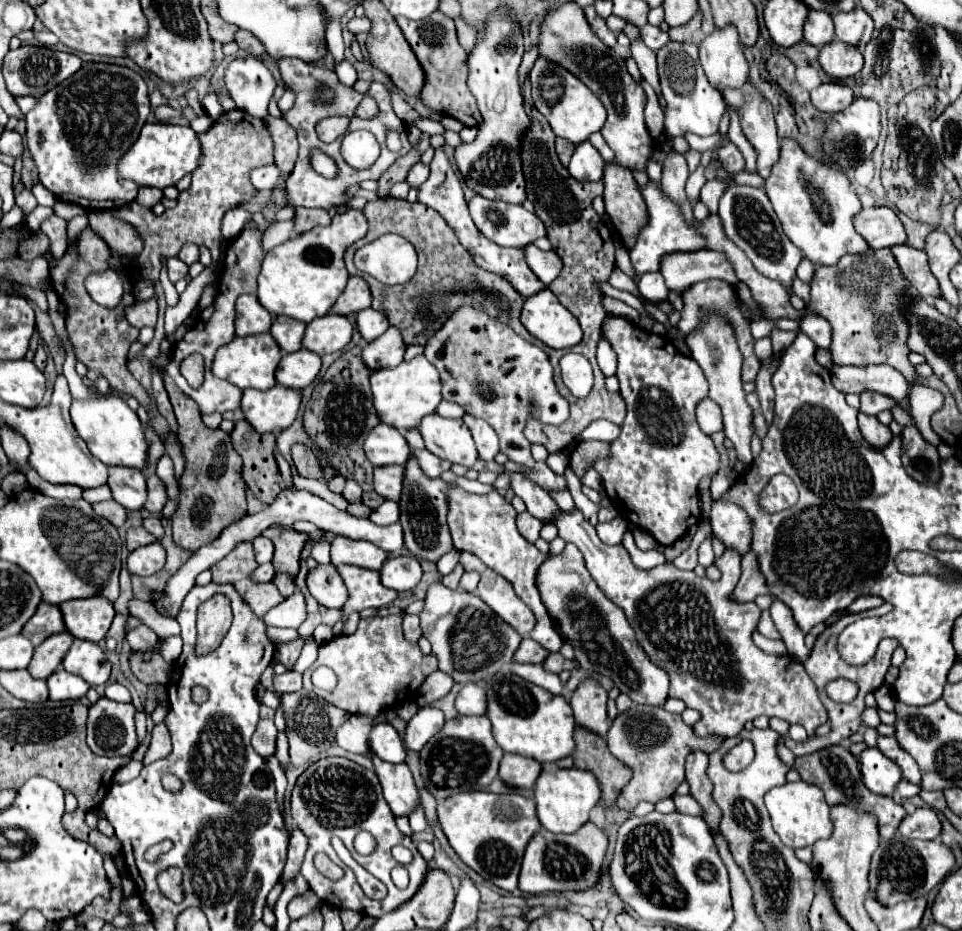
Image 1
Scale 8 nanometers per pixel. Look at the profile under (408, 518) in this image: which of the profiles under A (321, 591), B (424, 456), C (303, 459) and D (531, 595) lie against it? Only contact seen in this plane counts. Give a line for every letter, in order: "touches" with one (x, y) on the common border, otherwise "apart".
A: apart
B: touches (421, 466)
C: apart
D: touches (447, 517)

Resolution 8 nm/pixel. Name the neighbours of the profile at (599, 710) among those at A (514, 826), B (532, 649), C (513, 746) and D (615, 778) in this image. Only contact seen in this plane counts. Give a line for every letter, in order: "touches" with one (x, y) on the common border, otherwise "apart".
A: apart
B: apart
C: touches (572, 713)
D: touches (589, 731)

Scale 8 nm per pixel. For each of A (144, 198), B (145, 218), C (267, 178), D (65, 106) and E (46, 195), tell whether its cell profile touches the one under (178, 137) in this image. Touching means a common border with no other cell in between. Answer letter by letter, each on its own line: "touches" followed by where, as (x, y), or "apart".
A: touches (151, 186)
B: touches (200, 153)
C: apart
D: touches (124, 153)
E: apart

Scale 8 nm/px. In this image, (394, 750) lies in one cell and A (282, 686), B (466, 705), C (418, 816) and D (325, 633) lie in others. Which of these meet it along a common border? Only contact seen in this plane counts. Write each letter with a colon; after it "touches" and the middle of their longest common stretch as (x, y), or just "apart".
A: apart
B: apart
C: apart
D: apart

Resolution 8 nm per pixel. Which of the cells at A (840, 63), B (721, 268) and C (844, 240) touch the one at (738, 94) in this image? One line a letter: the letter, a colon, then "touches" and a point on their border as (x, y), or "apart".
A: apart
B: apart
C: touches (776, 162)

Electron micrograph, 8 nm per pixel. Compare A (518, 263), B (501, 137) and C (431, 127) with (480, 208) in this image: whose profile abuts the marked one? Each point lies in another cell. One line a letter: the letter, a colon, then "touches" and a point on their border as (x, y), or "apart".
A: touches (484, 235)
B: touches (497, 199)
C: apart

